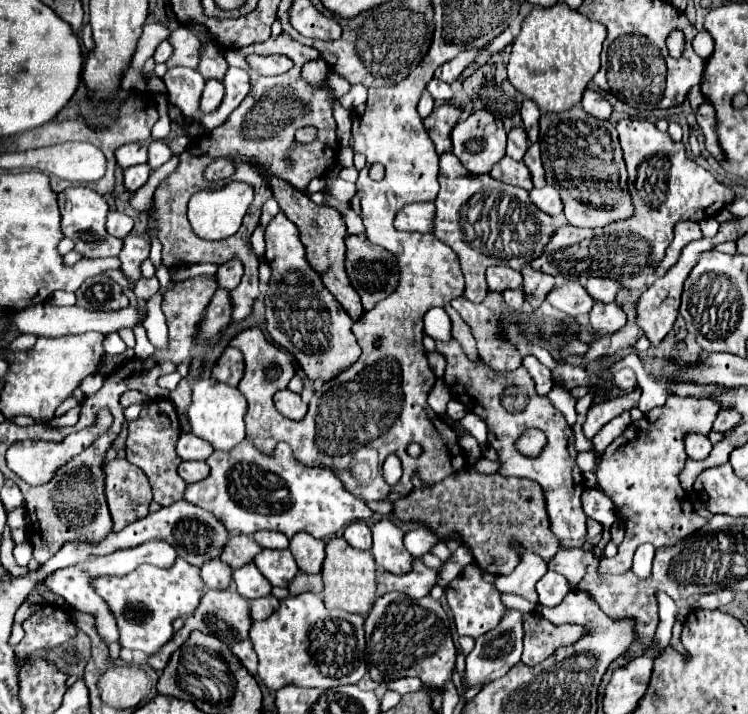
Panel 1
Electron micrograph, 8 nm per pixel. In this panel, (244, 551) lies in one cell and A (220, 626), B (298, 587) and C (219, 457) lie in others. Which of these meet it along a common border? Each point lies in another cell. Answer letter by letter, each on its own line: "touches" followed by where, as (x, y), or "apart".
A: apart
B: apart
C: touches (241, 533)

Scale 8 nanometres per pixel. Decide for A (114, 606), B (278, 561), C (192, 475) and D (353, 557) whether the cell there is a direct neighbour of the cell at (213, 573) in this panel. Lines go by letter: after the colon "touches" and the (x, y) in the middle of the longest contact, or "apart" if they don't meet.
A: touches (202, 579)
B: apart
C: apart
D: apart

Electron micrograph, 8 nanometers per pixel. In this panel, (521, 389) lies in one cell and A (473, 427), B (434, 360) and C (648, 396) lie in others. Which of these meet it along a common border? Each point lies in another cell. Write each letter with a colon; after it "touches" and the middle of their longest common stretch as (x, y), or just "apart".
A: touches (483, 421)
B: touches (445, 362)
C: apart

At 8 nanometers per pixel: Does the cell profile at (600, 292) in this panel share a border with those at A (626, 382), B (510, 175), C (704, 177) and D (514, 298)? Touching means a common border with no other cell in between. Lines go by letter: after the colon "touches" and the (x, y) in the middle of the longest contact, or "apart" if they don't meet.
A: apart
B: apart
C: touches (609, 277)
D: apart

